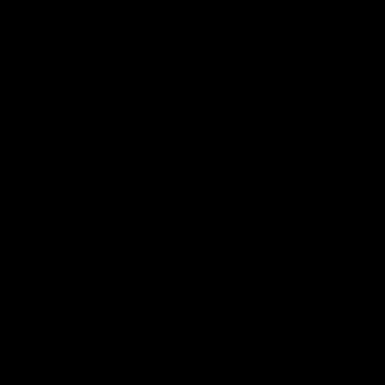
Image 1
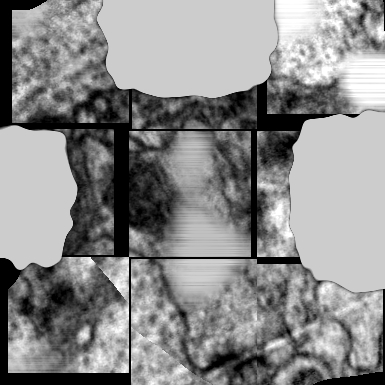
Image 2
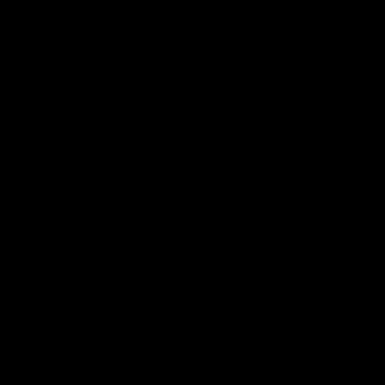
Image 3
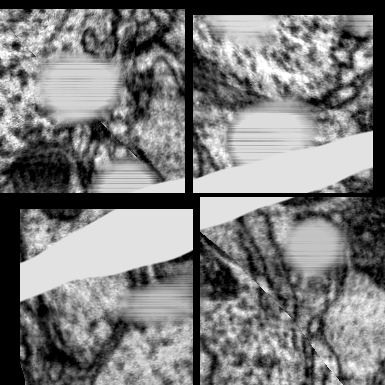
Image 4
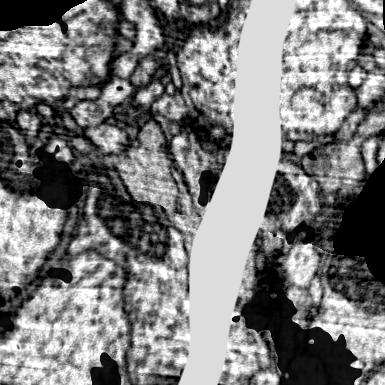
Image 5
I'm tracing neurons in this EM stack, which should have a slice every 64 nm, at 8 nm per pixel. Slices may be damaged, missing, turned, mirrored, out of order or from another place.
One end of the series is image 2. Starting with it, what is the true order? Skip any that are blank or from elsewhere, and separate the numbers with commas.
2, 5, 4

